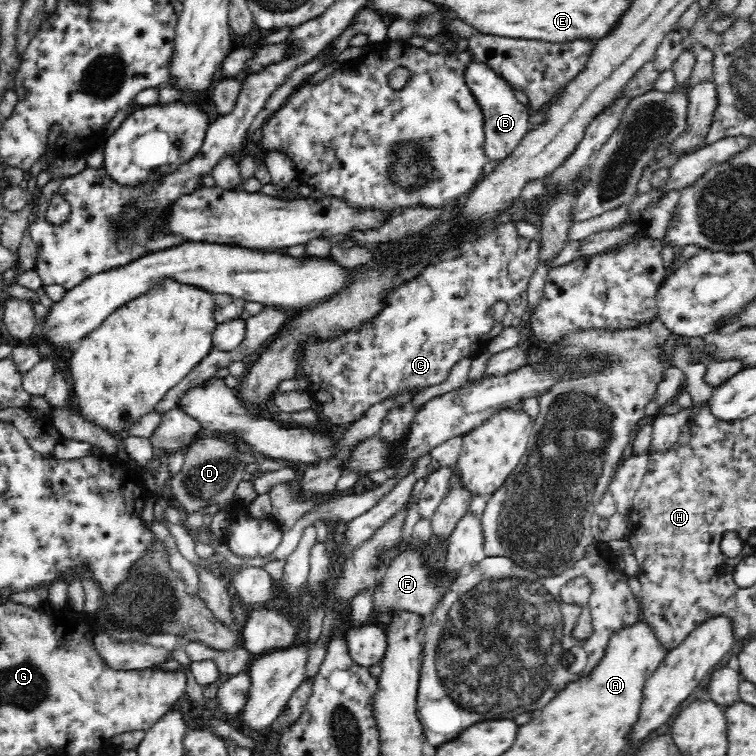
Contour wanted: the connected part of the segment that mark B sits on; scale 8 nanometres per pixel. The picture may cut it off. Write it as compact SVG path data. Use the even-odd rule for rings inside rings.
M470 63L468 68L470 89L481 104L485 116L485 153L490 161L501 163L525 138L528 129L529 107L514 97L514 88L505 77L484 63Z

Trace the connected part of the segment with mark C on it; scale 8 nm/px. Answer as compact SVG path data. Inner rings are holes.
M516 222L500 223L479 234L458 256L440 258L422 268L418 276L390 295L390 306L372 324L366 324L358 332L346 332L329 343L314 343L309 347L306 368L302 368L300 376L307 377L307 392L316 400L316 412L322 421L328 425L348 426L360 420L370 407L394 395L412 395L423 388L442 384L459 360L472 360L486 350L490 341L488 332L495 324L492 307L499 301L508 304L501 325L520 325L522 316L530 312L527 290L538 266L538 243L538 238L522 236Z

